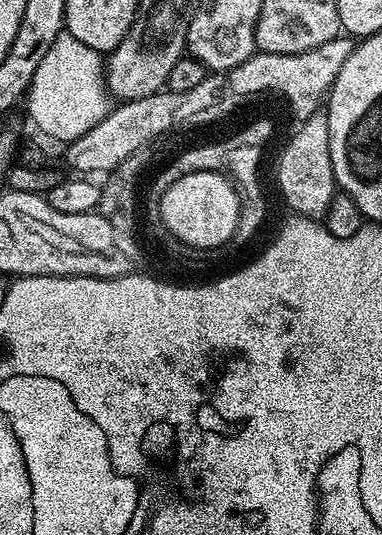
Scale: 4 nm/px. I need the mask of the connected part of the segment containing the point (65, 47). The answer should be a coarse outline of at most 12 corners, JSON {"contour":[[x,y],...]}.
{"contour":[[64,30],[25,108],[70,142],[109,111],[105,60]]}

